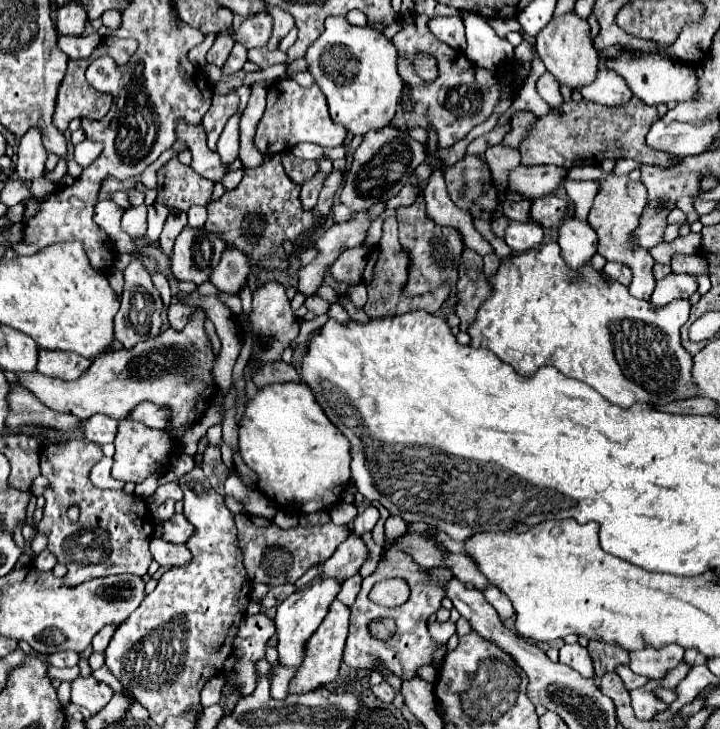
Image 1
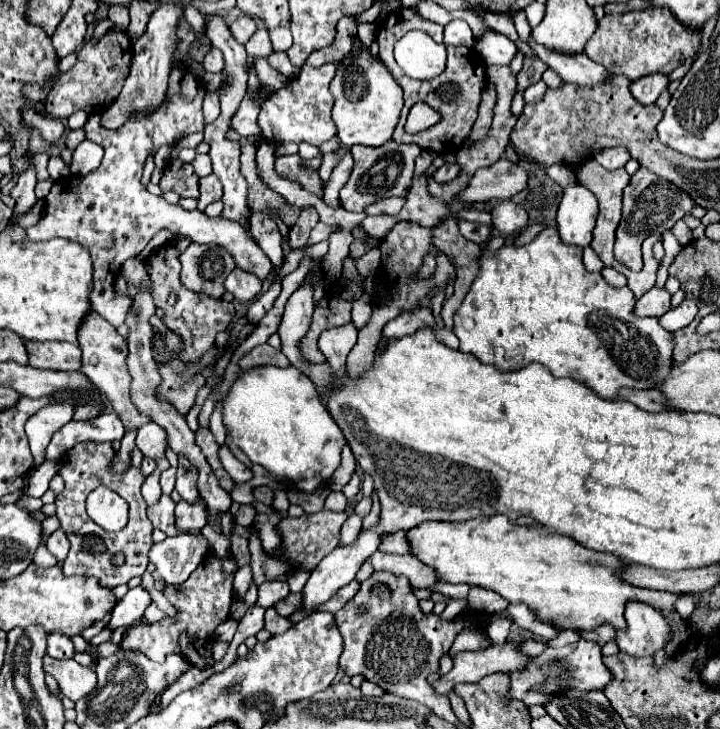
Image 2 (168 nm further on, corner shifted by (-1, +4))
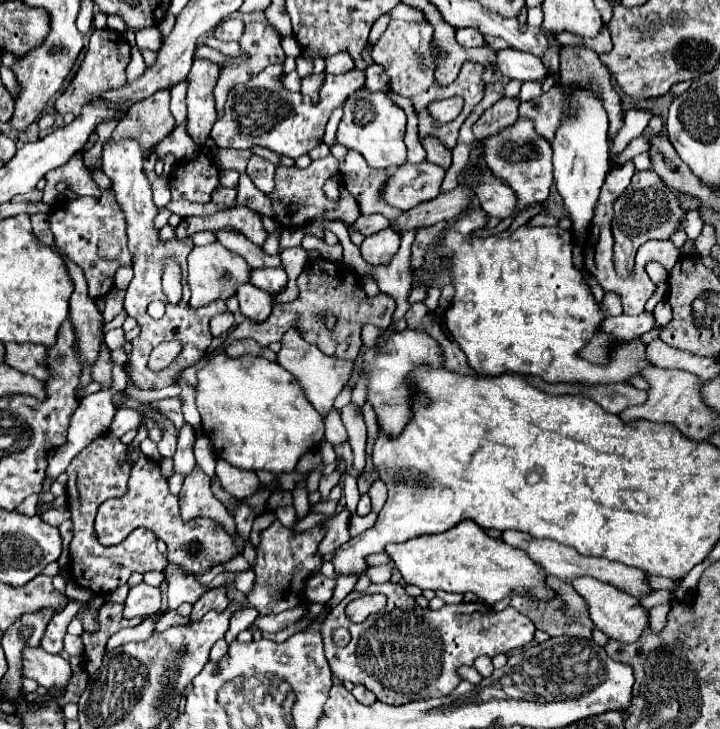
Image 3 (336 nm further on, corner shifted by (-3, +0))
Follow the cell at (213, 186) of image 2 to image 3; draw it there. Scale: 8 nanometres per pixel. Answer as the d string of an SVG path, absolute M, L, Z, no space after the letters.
M219 185L215 189L211 201L217 205L223 205L225 209L233 209L233 207L237 207L237 189L227 189L227 187Z

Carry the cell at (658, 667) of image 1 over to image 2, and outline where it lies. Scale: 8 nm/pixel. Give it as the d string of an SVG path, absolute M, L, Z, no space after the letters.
M631 601L625 607L627 631L617 631L617 645L627 655L655 657L671 641L671 621L647 603Z

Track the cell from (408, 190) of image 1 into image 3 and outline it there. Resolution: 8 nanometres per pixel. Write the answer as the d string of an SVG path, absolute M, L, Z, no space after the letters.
M375 213L375 215L361 215L361 217L351 225L351 229L357 229L357 231L363 233L365 237L369 237L369 235L373 235L373 233L385 229L385 227L389 227L389 223L387 223L387 219L385 219L383 215L379 215L379 213Z

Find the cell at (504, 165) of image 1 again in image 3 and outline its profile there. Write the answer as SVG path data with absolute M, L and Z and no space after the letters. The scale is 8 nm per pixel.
M499 99L495 105L491 105L481 119L473 125L475 139L485 139L485 131L501 131L509 125L513 125L519 117L519 99Z

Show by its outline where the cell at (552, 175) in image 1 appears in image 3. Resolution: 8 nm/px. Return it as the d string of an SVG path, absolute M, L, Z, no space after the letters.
M457 187L449 193L439 193L435 199L419 203L417 207L401 213L395 219L395 223L391 223L389 227L401 235L411 229L421 229L441 221L455 219L459 213L463 213L469 207L471 197L473 193L469 187Z

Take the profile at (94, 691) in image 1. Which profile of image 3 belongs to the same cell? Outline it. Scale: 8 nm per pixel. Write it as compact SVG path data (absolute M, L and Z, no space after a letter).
M25 647L21 667L23 677L37 681L45 689L53 685L65 689L71 677L69 661L65 661L61 655L49 655L41 647Z

